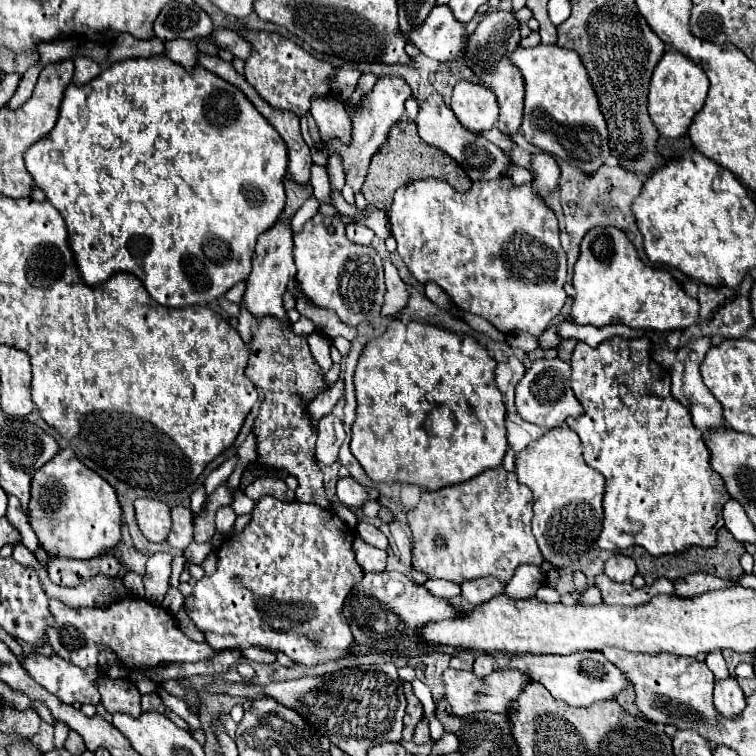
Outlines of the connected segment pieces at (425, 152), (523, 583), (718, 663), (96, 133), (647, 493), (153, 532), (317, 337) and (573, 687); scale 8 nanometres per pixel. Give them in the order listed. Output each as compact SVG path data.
M398 121L392 125L386 143L376 151L376 155L370 163L370 171L366 175L362 195L366 197L368 205L388 211L396 189L404 187L406 183L414 181L414 179L426 179L426 177L436 177L436 179L448 181L458 191L466 191L472 185L466 171L462 167L458 167L458 163L450 155L446 155L444 151L440 151L436 147L430 149L430 145L420 139L414 121Z
M520 565L514 571L514 577L506 585L506 595L512 599L526 599L534 597L534 593L544 585L546 577L540 565Z
M710 651L708 657L706 657L706 665L708 665L710 671L714 673L716 681L718 681L718 679L724 679L726 675L730 675L728 669L726 669L726 661L724 661L724 657L722 657L720 651Z
M152 55L146 59L126 59L120 63L112 63L90 83L80 87L68 85L64 91L64 99L60 103L60 115L54 129L44 139L36 141L26 149L24 161L34 183L46 193L46 199L60 211L60 215L66 221L68 247L74 255L82 279L88 285L98 285L116 275L118 271L132 273L144 283L150 297L166 307L206 305L222 297L238 281L246 281L252 271L252 251L258 235L278 221L282 207L286 203L282 179L286 177L288 155L286 143L282 143L278 131L274 131L274 127L270 127L270 123L262 119L262 115L246 99L246 95L238 91L238 87L226 83L224 79L218 79L214 73L198 65L194 67L192 73L188 73L182 65L170 61L166 55Z
M612 337L602 341L596 349L578 343L572 353L572 391L584 407L584 415L570 417L566 423L582 441L584 461L606 477L604 523L596 545L608 551L640 545L650 555L680 553L692 545L712 547L716 531L722 527L722 507L730 497L722 487L722 479L710 469L702 433L694 427L688 407L670 395L670 379L662 375L662 367L650 359L648 351L650 341L646 337Z
M140 497L134 501L136 523L152 543L162 543L170 533L170 507L158 499Z
M314 331L312 335L308 335L308 345L310 345L310 351L316 359L316 363L322 367L322 371L326 373L330 367L332 367L332 359L330 359L330 345L332 345L332 339L326 337L324 333L320 331Z
M578 651L574 655L516 655L516 653L488 653L494 659L494 671L516 669L528 673L532 681L542 683L554 699L560 699L570 705L590 705L594 701L616 699L616 695L628 685L626 677L604 659L598 651Z

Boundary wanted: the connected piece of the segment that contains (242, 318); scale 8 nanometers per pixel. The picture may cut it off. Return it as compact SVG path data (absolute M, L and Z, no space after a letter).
M242 305L240 315L238 315L238 333L246 343L250 343L250 339L252 339L252 323L256 323L256 319L252 319L252 317L254 315Z

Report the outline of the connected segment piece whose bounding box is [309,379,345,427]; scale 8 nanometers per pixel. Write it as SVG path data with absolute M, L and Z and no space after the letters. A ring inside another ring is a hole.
M338 379L332 387L324 393L321 393L310 402L309 411L312 415L312 423L318 424L318 421L325 415L332 413L332 409L337 401L344 397L345 385L342 379Z

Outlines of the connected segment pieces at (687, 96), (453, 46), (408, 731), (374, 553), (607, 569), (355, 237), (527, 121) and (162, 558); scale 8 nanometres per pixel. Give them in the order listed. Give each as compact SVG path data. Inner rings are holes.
M666 49L662 59L652 71L650 89L648 89L648 115L662 137L682 137L686 135L694 115L704 107L708 95L708 77L700 65L696 65L690 57L682 55L676 49Z
M446 5L434 7L426 21L412 31L402 33L406 43L416 45L426 57L436 61L454 61L466 43L464 25L460 25Z
M404 683L404 695L406 695L406 701L408 701L406 717L404 717L404 741L410 741L414 737L414 727L422 719L424 711L422 711L422 703L414 695L410 683Z
M354 535L354 553L356 553L358 565L364 571L382 571L382 569L386 569L386 551L368 545L358 535Z
M612 555L604 563L604 573L616 583L626 583L626 581L632 581L632 577L636 575L636 563L632 557Z
M352 223L352 225L346 225L346 229L348 229L346 235L350 237L350 241L358 241L360 245L370 245L372 239L376 237L374 231L364 223Z
M540 43L530 49L518 47L510 55L510 61L522 71L526 83L522 121L526 141L552 157L560 157L586 173L594 173L610 155L608 129L580 57L570 49Z
M156 553L148 559L146 573L142 577L148 601L162 603L162 599L166 595L166 589L168 589L170 563L172 563L172 555L168 555L168 553Z

